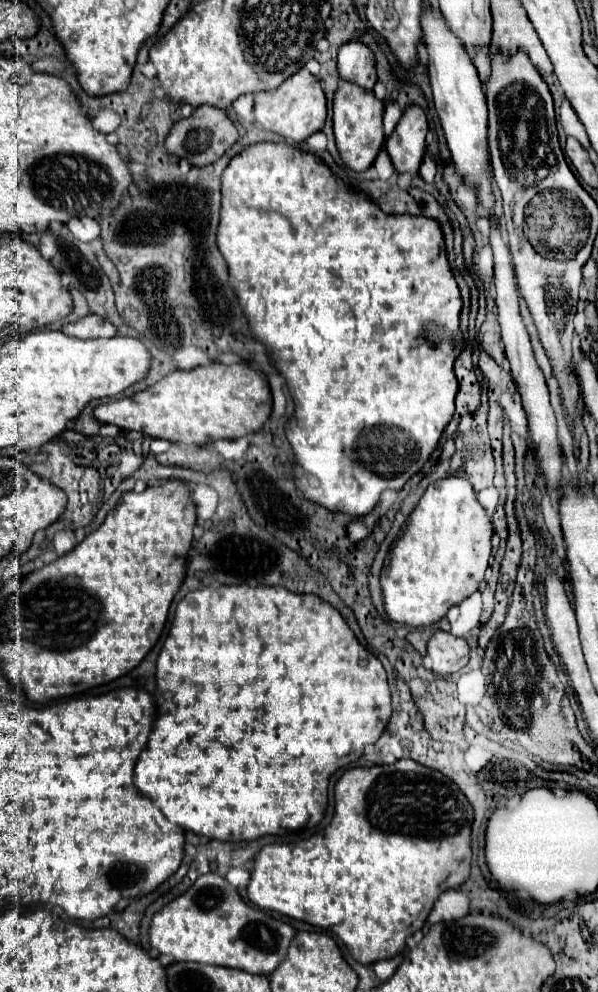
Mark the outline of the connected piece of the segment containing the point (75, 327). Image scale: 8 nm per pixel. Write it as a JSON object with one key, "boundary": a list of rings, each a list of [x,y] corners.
{"boundary":[[[89,314],[73,324],[63,326],[63,332],[73,338],[89,340],[89,338],[113,338],[117,334],[117,328],[111,322],[107,322],[105,318]]]}

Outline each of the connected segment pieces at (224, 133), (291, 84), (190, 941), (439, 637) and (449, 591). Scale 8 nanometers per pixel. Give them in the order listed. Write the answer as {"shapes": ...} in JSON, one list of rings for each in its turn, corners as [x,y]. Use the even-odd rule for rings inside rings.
{"shapes":[[[[199,106],[199,110],[193,110],[189,118],[181,118],[179,122],[175,122],[165,140],[165,148],[177,158],[187,158],[193,166],[205,166],[221,158],[227,146],[231,148],[237,140],[239,132],[225,110],[215,110],[215,106]]],[[[301,68],[297,74],[287,78],[275,90],[255,94],[255,122],[261,128],[281,134],[283,138],[287,138],[295,144],[305,142],[313,132],[321,130],[325,124],[325,118],[327,118],[325,92],[323,92],[319,80],[307,68]]],[[[219,874],[197,878],[183,896],[155,914],[149,930],[151,946],[161,954],[175,956],[179,962],[217,964],[263,976],[269,976],[283,962],[293,936],[293,926],[243,902],[237,888]]],[[[437,630],[427,644],[427,656],[433,662],[435,674],[451,676],[469,662],[469,644],[463,638]]],[[[445,478],[431,484],[419,508],[407,520],[403,536],[393,544],[381,572],[387,616],[407,626],[431,626],[447,610],[479,590],[491,558],[493,524],[481,506],[471,482]]]]}

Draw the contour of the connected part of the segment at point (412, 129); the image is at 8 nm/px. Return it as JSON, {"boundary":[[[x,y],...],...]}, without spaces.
{"boundary":[[[411,104],[403,112],[399,124],[395,126],[393,134],[385,142],[385,148],[399,174],[419,170],[419,164],[425,154],[427,130],[429,126],[427,126],[425,110],[417,104]]]}

